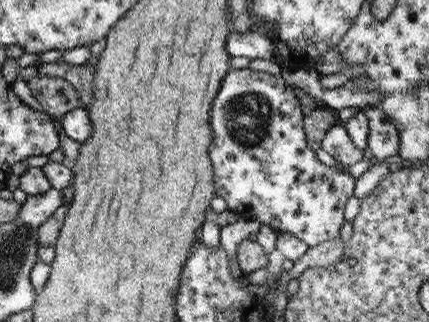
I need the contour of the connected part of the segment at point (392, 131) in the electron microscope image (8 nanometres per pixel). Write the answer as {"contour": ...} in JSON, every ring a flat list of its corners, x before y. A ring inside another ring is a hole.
{"contour":[[380,108,366,109,369,117,369,145,373,157,384,160,390,156,398,155,401,147,401,138,397,125]]}

